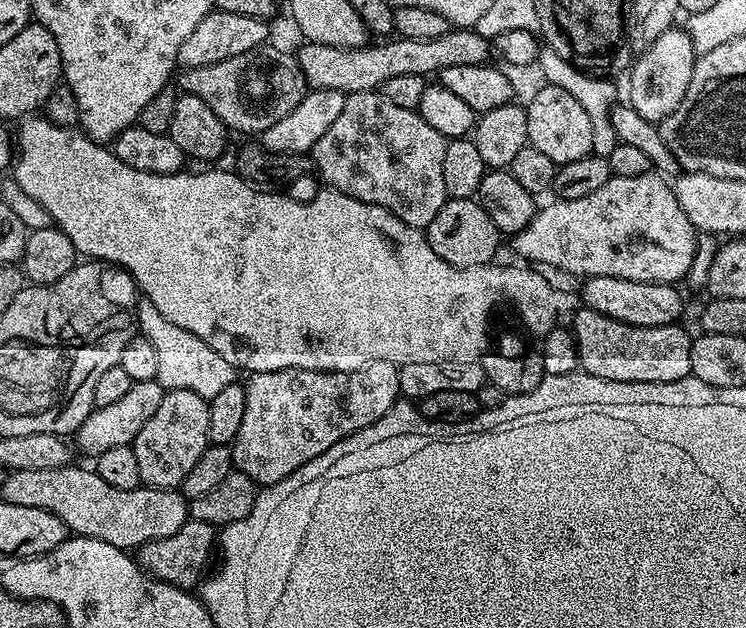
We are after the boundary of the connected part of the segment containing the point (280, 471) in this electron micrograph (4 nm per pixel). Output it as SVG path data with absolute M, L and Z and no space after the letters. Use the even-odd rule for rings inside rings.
M374 362L356 372L315 372L301 368L287 368L273 372L254 372L247 377L246 411L236 439L232 441L232 463L235 471L246 474L258 486L277 484L294 470L318 458L330 446L345 440L350 434L378 422L395 406L401 395L399 367L390 362Z

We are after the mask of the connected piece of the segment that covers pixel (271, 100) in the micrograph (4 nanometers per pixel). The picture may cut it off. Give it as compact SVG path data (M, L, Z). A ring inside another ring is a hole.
M268 47L251 48L246 50L246 54L234 54L234 58L210 66L181 71L179 87L184 87L185 93L202 98L233 133L262 134L274 126L278 118L286 118L286 114L290 114L290 110L302 102L304 93L309 91L299 59L293 53L291 56L280 48Z

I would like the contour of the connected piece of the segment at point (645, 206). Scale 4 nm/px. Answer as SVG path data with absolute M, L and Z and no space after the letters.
M655 171L642 174L638 178L622 178L621 176L612 176L604 186L595 190L594 193L588 194L584 198L574 198L573 200L553 199L553 204L548 204L537 211L536 216L526 226L526 230L515 233L511 237L512 248L521 256L521 261L531 262L533 265L538 262L550 262L550 266L558 266L558 270L566 270L570 274L581 278L589 276L609 276L610 278L626 278L634 282L654 282L655 284L676 284L692 268L692 263L696 260L696 236L698 229L682 214L682 206L678 206L673 185L665 177L657 174Z

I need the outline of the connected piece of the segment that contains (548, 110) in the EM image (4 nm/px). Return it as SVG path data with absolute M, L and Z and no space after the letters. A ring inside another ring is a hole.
M545 83L543 87L526 104L526 134L529 145L542 150L542 154L547 154L550 162L557 166L593 155L594 126L590 126L590 114L586 114L586 110L582 110L582 105L578 103L578 98L574 98L574 94L566 94L562 86Z

